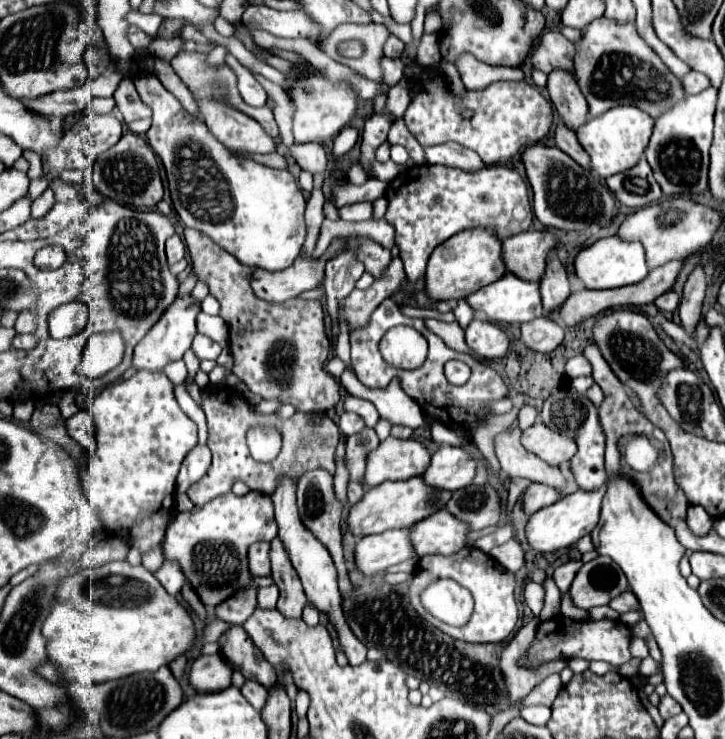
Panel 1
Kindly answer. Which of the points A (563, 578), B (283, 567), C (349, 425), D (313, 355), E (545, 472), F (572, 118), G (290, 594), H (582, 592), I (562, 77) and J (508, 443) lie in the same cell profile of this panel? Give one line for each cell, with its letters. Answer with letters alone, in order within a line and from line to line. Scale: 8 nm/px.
A
B G
C
D
E J
F I
H

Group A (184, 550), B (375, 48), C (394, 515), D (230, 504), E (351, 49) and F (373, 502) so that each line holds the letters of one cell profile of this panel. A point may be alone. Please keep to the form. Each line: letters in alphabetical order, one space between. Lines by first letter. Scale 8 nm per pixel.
A D
B
C F
E

